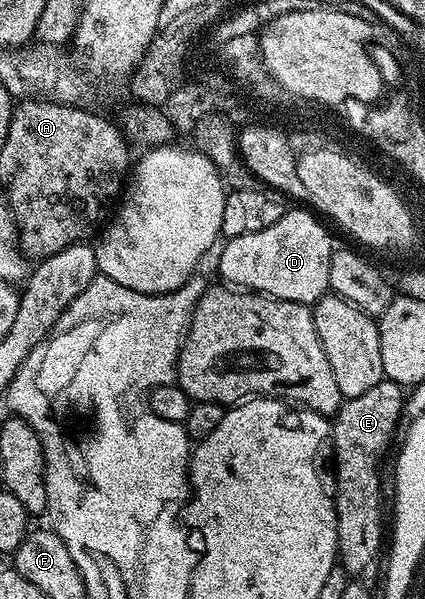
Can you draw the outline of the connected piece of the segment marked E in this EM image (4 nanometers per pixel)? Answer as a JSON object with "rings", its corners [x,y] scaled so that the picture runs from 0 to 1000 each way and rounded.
{"rings":[[[901,633],[892,644],[873,644],[873,651],[845,658],[845,664],[812,668],[802,679],[793,683],[779,701],[779,768],[788,776],[788,833],[793,836],[793,933],[800,947],[809,948],[814,957],[849,955],[887,928],[887,920],[899,920],[901,902],[896,908],[896,766],[906,761],[906,753],[915,748],[915,740],[925,735],[925,726],[934,721],[934,706],[944,701],[944,686],[953,681],[955,649],[925,634]]]}

